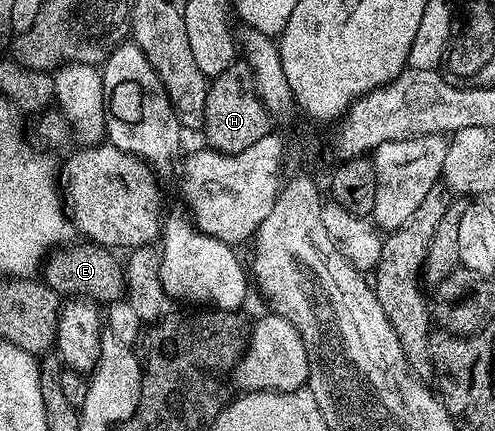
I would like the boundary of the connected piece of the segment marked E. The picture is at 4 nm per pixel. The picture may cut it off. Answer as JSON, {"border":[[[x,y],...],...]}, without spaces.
{"border":[[[68,243],[48,253],[41,266],[41,280],[64,298],[85,297],[96,303],[110,303],[124,300],[127,291],[125,265],[114,252],[105,245]]]}

